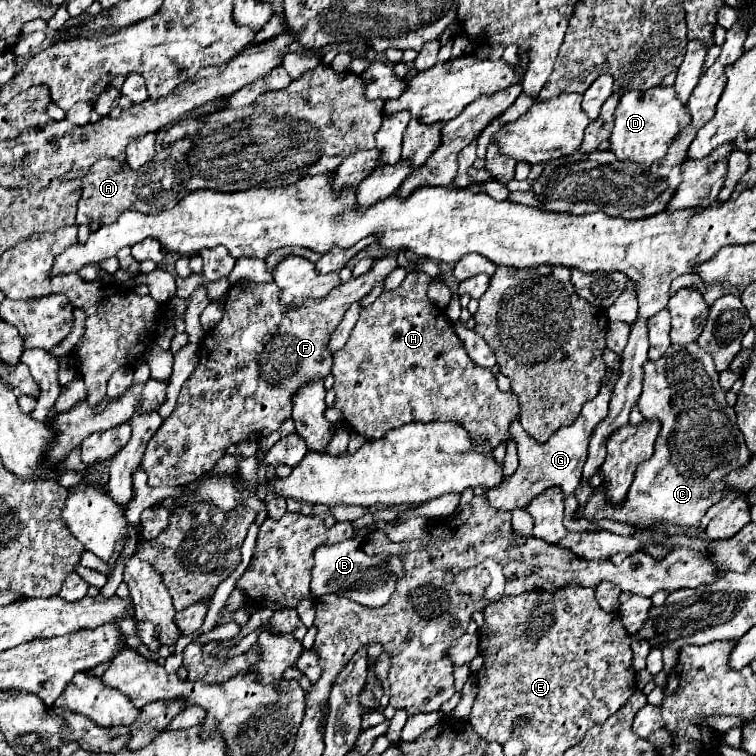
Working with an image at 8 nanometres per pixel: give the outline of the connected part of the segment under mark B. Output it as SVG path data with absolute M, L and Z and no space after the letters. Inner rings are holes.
M347 539L335 545L323 545L315 551L315 565L311 571L311 591L315 597L335 593L365 607L383 607L403 577L405 565L395 555L367 555L357 539Z

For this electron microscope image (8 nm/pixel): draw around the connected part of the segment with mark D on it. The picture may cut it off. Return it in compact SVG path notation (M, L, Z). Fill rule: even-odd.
M653 87L647 91L627 91L621 95L619 105L615 109L615 123L609 137L609 151L617 155L619 161L633 161L641 167L649 167L657 159L661 159L671 145L671 141L679 135L683 123L689 123L687 107L675 97L673 87Z

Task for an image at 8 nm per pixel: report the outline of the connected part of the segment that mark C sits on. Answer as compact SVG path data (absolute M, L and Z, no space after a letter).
M697 343L671 345L661 359L647 361L643 371L643 393L637 407L647 421L659 419L661 423L655 453L651 459L639 463L621 507L609 507L603 489L595 489L589 503L577 509L575 517L605 517L639 529L647 529L655 523L693 527L701 521L705 511L723 497L723 493L711 491L713 485L731 471L745 467L747 459L751 459L751 451L737 429L735 411L727 405L725 391L719 387L713 359L707 351L697 347Z

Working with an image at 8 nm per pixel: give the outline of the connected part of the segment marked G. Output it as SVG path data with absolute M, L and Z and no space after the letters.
M609 391L587 401L583 405L579 417L569 427L561 427L555 435L551 435L551 439L547 443L537 443L533 437L529 437L525 433L521 423L517 419L513 419L511 427L509 427L509 435L517 443L519 467L501 487L489 489L485 493L485 499L491 503L491 507L499 507L505 511L527 507L537 495L541 495L545 489L549 489L553 485L559 485L565 495L571 495L575 491L575 487L579 485L581 467L585 463L583 459L587 457L587 445L593 435L593 429L607 417L607 411L609 411Z

